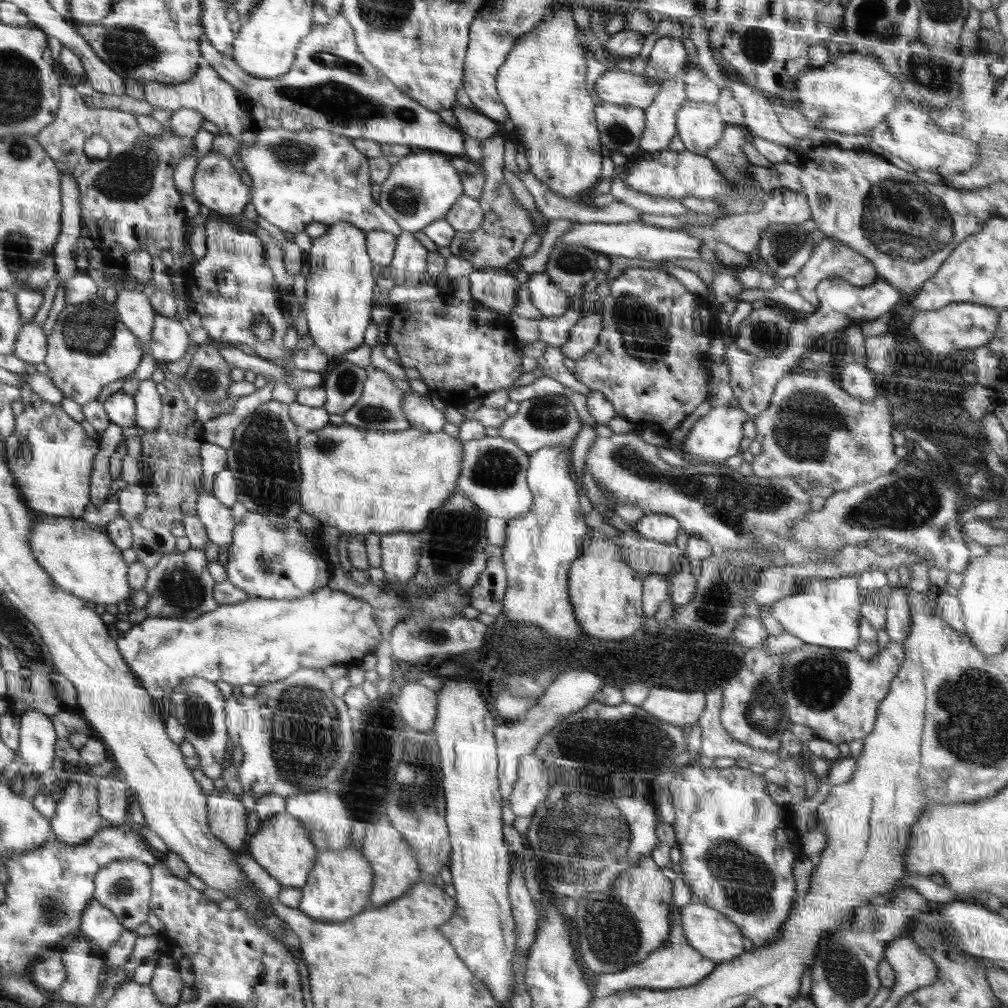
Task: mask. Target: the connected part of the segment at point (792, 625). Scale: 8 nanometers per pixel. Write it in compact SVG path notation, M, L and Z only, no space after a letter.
M858 573L856 576L850 575L837 579L822 577L806 579L805 585L799 591L770 603L771 614L782 625L785 633L800 638L804 643L830 649L855 649L861 640L860 619L863 618L861 615L861 592L858 586L860 575Z

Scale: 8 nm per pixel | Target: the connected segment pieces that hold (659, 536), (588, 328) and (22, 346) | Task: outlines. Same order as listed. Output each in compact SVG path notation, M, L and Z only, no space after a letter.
M650 513L635 522L633 528L641 539L672 544L679 535L680 524L666 514Z
M590 313L582 317L570 331L568 340L559 346L564 356L574 361L586 356L597 345L602 327L601 313Z
M33 321L24 324L15 342L13 355L24 362L41 366L47 355L47 336L42 327Z

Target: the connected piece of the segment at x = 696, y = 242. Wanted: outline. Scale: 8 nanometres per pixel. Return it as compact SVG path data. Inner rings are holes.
M640 220L623 223L577 223L572 230L560 236L557 241L567 245L585 246L608 256L618 255L649 261L700 257L700 245L706 243L697 236L690 236L683 229L662 228L652 224L644 224Z

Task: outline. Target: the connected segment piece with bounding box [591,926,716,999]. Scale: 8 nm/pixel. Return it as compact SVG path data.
M672 926L670 936L652 954L649 954L642 963L614 971L607 974L599 974L598 983L591 994L594 999L606 998L609 994L618 994L632 989L669 990L682 989L695 986L715 970L715 963L703 954L697 952L689 945L680 926Z

